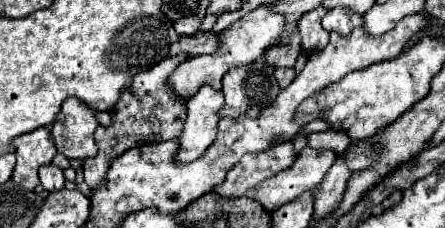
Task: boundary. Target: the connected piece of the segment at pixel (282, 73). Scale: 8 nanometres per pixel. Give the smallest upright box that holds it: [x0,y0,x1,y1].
[275,69,295,89]

